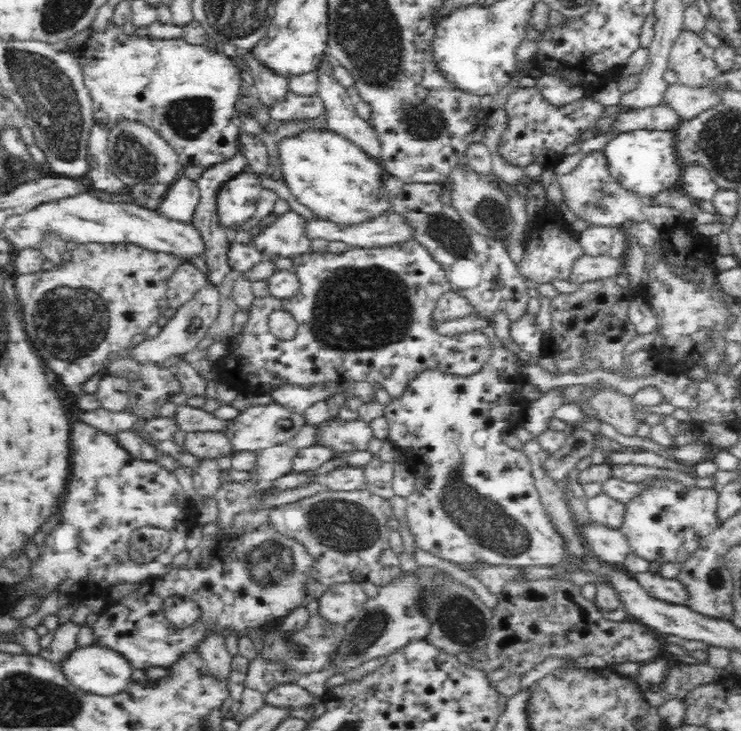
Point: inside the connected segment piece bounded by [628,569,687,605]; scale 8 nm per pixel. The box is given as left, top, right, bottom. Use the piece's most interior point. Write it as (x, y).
(670, 590)

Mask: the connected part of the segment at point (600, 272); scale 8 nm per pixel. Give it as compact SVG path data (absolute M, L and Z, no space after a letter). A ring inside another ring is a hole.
M618 254L596 257L581 255L570 264L568 280L572 283L582 284L596 279L622 275L622 269L620 269L622 263L623 260Z

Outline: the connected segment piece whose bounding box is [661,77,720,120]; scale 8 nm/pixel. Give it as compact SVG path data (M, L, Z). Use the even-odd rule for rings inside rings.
M668 79L661 103L677 113L680 119L692 119L720 102L718 95L708 87L691 87Z

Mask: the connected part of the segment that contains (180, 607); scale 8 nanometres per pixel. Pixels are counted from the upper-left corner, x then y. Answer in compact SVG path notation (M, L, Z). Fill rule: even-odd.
M170 592L165 597L165 600L163 609L166 610L165 616L172 626L185 629L199 624L201 620L201 608L193 599Z

